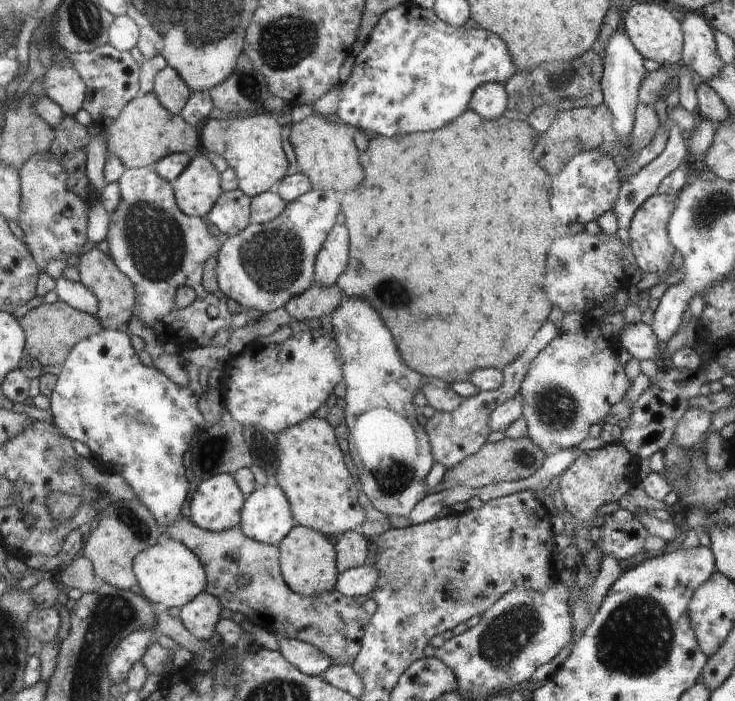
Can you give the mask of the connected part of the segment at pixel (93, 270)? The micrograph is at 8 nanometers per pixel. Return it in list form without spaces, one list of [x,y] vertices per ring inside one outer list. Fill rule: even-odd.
[[[90,246],[80,257],[78,265],[80,281],[98,299],[98,314],[104,329],[131,333],[131,322],[135,317],[137,301],[136,283],[118,265],[114,258],[97,246]]]

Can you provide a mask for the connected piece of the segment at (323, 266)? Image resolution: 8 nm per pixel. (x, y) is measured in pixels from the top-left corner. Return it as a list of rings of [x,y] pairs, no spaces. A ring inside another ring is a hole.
[[[337,224],[327,234],[316,258],[316,285],[331,287],[336,285],[338,276],[344,272],[350,260],[350,236],[343,224]]]

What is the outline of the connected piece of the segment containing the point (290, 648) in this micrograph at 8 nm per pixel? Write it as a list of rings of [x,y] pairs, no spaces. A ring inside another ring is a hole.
[[[277,636],[276,639],[283,657],[304,674],[318,677],[331,665],[331,658],[311,644],[288,637]]]

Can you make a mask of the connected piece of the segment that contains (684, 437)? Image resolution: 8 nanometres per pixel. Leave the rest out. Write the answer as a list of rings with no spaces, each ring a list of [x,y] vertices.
[[[688,407],[677,424],[672,442],[686,449],[698,445],[709,432],[711,416],[709,412]]]

